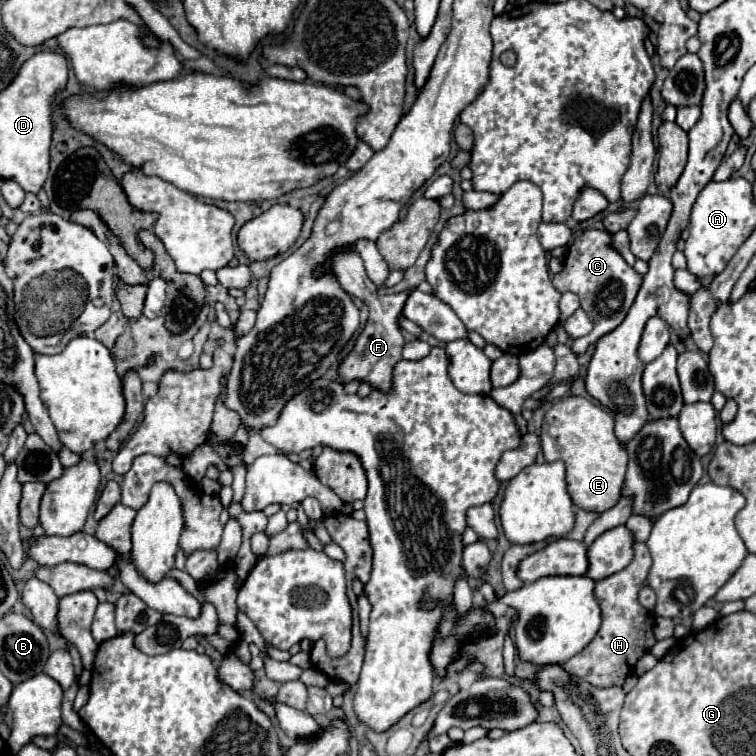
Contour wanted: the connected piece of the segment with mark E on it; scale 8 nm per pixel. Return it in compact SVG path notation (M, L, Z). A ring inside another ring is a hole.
M569 395L555 399L545 413L539 435L543 455L547 461L559 459L565 463L567 491L573 503L581 509L601 513L603 509L611 509L621 497L627 471L627 451L617 441L613 427L613 415L585 397Z

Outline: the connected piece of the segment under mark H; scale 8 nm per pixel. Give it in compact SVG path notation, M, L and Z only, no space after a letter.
M635 543L635 557L633 557L633 561L623 571L619 571L619 573L615 573L615 575L611 575L611 577L595 583L593 593L595 593L595 599L597 599L597 603L601 607L601 629L595 635L595 639L581 653L577 653L575 657L571 657L563 665L563 669L567 673L587 675L587 681L591 681L593 685L599 683L599 687L623 685L625 677L631 673L631 669L635 667L635 663L655 645L655 637L653 637L653 621L655 621L655 617L649 611L645 611L641 607L641 603L637 601L637 595L639 595L641 587L645 585L645 579L649 575L649 569L651 569L651 555L649 555L647 545L645 543Z

